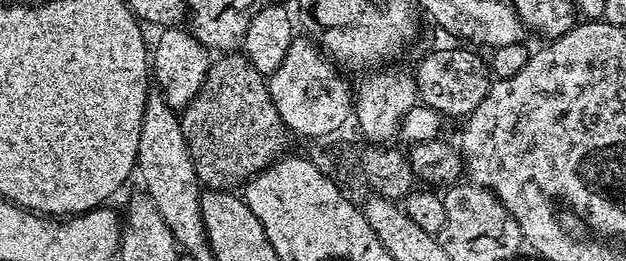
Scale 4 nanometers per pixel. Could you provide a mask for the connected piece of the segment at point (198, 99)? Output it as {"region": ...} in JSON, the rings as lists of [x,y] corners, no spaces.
{"region":[[[224,52],[217,58],[220,59],[217,62],[215,59],[209,65],[206,80],[202,88],[198,88],[198,96],[194,96],[194,100],[190,100],[190,104],[184,107],[179,120],[197,178],[207,189],[232,192],[289,153],[290,131],[282,116],[278,116],[274,100],[270,100],[265,75],[260,74],[258,68],[254,68],[254,64],[250,64],[250,60],[245,58],[243,53]]]}

